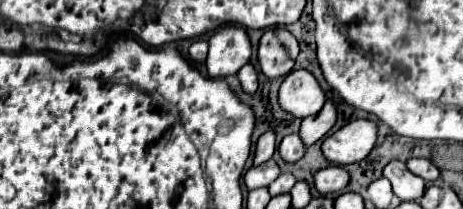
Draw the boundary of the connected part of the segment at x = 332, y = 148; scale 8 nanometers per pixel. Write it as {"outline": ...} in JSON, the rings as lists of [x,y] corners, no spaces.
{"outline":[[[357,119],[335,131],[323,141],[323,155],[337,165],[349,165],[365,159],[377,141],[377,123]]]}

